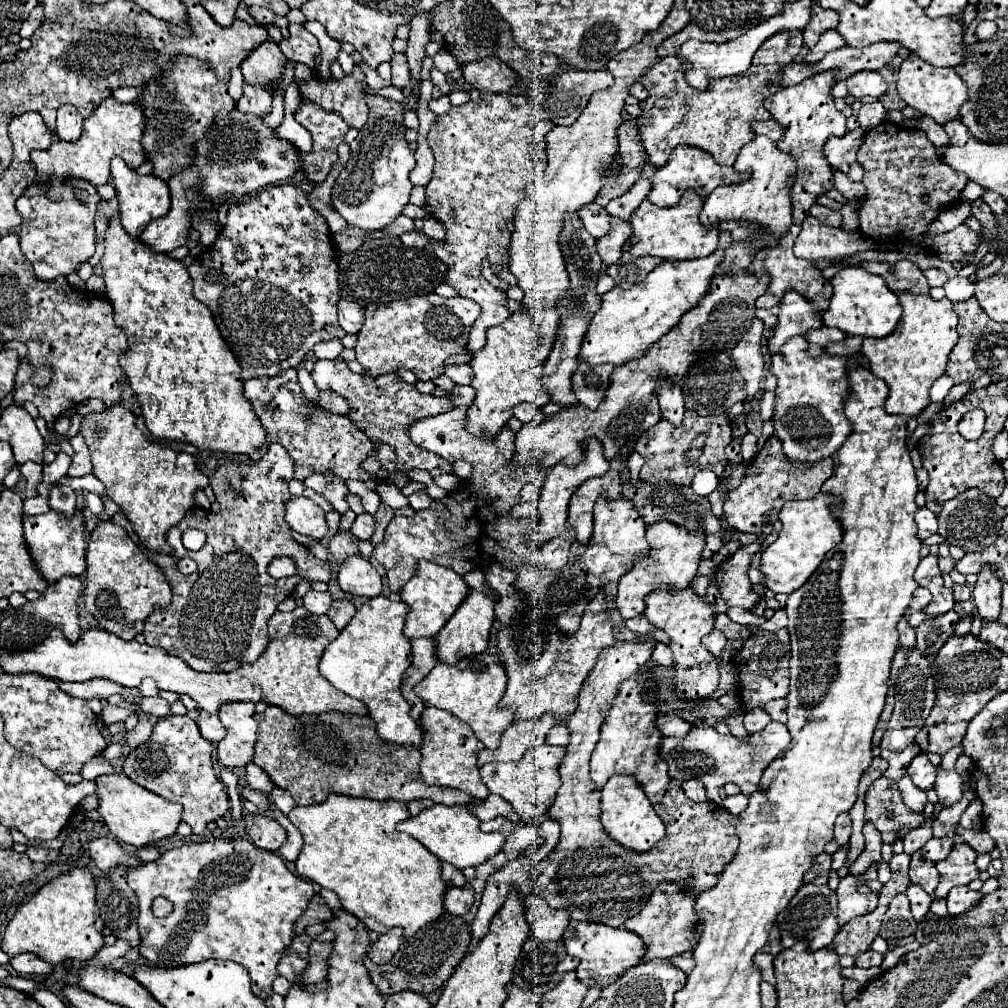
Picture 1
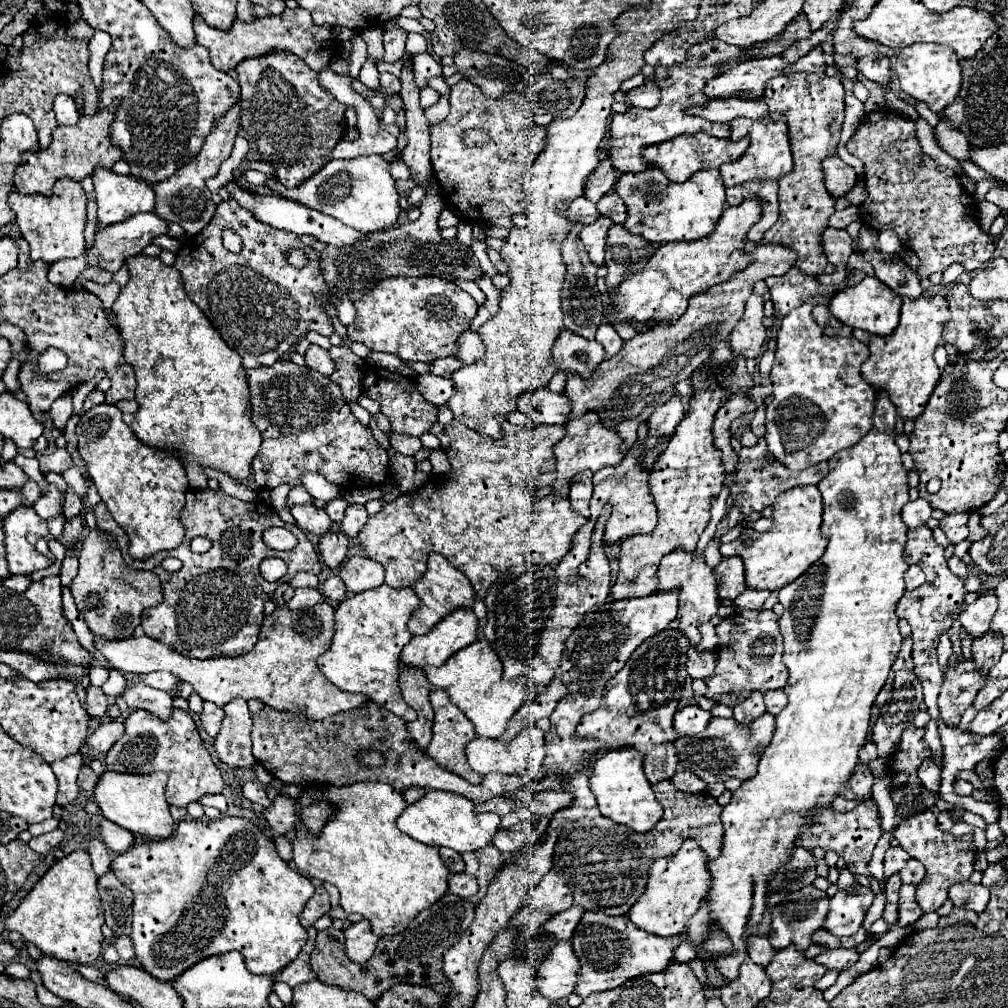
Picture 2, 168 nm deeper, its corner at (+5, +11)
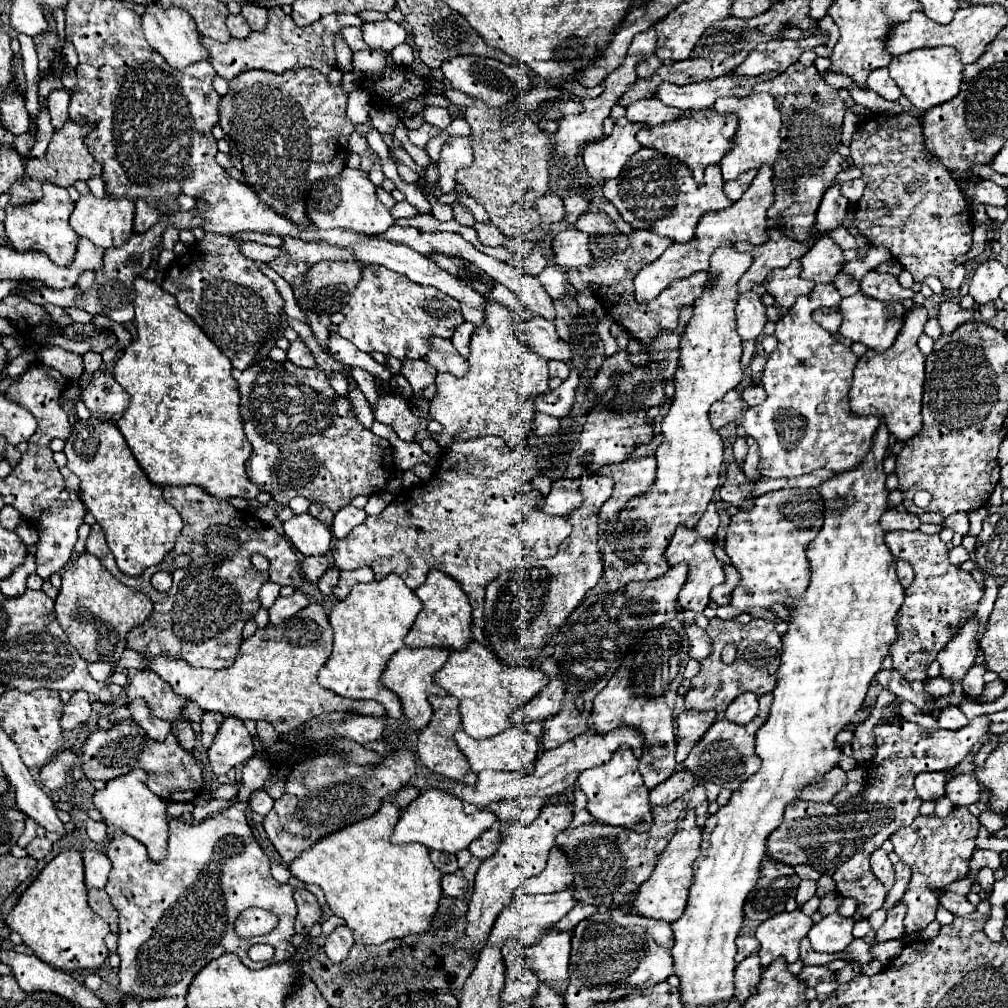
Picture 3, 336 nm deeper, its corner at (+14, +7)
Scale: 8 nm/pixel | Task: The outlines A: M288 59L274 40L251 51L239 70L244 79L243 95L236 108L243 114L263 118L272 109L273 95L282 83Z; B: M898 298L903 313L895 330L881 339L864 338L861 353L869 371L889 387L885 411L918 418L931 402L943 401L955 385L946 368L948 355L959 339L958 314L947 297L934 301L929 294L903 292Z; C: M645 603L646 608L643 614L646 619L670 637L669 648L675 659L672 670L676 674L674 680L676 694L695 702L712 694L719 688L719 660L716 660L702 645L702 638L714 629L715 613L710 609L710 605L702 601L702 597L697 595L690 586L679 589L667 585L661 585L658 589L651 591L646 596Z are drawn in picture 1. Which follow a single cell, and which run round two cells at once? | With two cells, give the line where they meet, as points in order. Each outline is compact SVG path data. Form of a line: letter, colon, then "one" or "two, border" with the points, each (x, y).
A: two, border (244, 82), (248, 82), (253, 86), (264, 87), (272, 95)
B: two, border (945, 372), (930, 387), (929, 395), (931, 401)
C: one

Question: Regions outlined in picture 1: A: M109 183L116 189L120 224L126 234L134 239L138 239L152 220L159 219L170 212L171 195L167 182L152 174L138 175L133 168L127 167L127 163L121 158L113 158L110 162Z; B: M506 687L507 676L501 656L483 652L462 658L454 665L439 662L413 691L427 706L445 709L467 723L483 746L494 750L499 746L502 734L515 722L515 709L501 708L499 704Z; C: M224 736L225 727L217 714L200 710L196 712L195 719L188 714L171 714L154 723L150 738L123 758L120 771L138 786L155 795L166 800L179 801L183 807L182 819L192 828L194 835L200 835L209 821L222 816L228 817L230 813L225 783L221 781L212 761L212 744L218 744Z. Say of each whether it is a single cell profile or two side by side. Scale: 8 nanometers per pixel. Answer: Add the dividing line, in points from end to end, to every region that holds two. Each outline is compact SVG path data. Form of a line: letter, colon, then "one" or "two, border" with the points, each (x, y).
A: one
B: one
C: two, border (195, 718), (199, 732), (212, 743)

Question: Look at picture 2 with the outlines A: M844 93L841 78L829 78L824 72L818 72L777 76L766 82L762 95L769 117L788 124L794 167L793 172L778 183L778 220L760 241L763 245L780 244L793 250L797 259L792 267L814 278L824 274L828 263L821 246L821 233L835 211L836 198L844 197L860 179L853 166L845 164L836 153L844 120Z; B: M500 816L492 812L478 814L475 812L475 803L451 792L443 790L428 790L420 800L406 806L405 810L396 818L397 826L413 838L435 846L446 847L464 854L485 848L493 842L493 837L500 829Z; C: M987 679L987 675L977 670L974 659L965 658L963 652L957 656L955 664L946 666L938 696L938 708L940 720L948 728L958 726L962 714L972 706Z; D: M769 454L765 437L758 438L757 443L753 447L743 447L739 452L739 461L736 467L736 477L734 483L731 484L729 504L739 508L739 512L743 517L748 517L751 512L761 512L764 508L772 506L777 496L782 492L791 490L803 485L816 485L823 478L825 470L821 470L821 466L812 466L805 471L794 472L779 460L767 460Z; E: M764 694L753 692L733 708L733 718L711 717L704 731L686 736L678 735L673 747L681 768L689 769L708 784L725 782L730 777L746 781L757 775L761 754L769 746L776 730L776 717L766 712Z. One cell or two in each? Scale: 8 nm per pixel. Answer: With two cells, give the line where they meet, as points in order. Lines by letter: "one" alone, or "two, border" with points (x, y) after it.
A: two, border (835, 153), (827, 156), (821, 162), (824, 184), (828, 192), (835, 199)
B: one
C: one
D: one
E: two, border (765, 713), (746, 724), (741, 724), (732, 718)

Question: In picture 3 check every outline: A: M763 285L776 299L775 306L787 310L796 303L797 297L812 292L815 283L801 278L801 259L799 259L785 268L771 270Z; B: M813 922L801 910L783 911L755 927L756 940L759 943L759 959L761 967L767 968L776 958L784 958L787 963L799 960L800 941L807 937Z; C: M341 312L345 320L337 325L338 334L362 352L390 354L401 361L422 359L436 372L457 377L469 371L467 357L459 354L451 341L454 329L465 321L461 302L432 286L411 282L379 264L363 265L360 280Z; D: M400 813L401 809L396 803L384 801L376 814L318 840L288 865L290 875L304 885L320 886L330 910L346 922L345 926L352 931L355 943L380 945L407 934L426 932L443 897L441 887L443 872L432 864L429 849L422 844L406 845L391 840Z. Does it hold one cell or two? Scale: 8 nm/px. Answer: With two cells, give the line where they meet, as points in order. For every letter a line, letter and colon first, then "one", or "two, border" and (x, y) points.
A: one
B: one
C: two, border (450, 339), (433, 336), (428, 341), (427, 353), (420, 358)
D: one

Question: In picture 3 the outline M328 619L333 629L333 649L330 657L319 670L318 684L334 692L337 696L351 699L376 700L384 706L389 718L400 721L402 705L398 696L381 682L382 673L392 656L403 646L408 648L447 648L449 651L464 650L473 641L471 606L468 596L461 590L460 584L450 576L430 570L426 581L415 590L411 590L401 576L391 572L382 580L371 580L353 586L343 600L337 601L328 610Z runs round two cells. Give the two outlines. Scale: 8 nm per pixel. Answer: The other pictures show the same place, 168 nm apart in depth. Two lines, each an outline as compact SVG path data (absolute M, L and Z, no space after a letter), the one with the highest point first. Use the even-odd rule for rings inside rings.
M430 570L426 581L415 588L414 593L422 601L422 611L404 638L408 648L447 648L449 651L464 650L473 641L471 606L468 596L461 590L460 584L450 576Z
M391 572L382 580L373 579L368 583L353 586L346 598L337 601L328 610L328 619L333 629L333 649L326 664L319 670L318 684L344 698L376 700L376 702L380 702L381 706L384 706L389 718L400 721L402 717L400 699L382 684L381 677L392 656L405 646L404 638L412 628L422 608L422 601L418 598L418 595L395 572Z

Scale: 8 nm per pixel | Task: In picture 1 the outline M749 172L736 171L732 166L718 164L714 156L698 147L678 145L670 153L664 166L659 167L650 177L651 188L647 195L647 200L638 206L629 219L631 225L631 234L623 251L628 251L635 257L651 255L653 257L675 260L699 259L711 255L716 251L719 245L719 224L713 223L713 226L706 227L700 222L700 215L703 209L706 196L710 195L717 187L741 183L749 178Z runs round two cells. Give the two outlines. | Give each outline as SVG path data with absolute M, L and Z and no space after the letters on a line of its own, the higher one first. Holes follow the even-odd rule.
M678 145L670 153L664 166L659 167L650 177L651 188L647 200L658 207L677 205L686 190L694 190L706 198L717 187L741 183L749 178L749 172L736 171L732 166L718 164L714 156L698 147Z
M686 190L677 205L672 207L654 206L649 200L644 200L629 219L631 234L623 251L635 257L651 255L662 260L699 259L711 255L719 245L720 231L717 222L711 227L700 222L704 202L705 198L694 190Z

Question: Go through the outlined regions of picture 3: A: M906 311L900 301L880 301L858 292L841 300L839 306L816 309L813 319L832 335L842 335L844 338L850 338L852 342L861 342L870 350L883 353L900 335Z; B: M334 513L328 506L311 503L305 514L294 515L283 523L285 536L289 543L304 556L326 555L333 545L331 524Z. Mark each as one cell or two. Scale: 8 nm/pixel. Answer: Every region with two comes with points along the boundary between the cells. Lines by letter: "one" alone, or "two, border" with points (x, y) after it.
A: two, border (839, 306), (841, 318), (837, 334)
B: two, border (306, 513), (316, 517), (329, 528)

